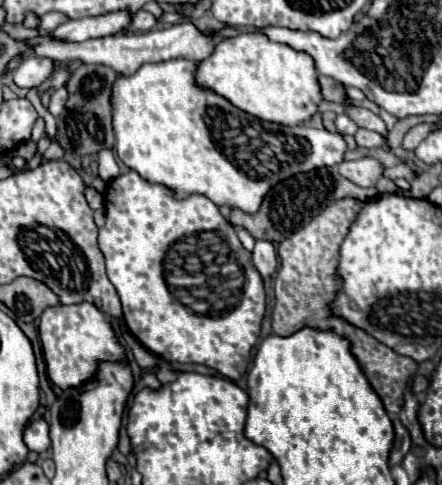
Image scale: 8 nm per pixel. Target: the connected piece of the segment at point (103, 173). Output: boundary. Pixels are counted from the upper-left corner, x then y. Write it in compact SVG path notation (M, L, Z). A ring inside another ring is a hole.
M103 149L99 153L99 177L109 183L111 179L115 179L119 175L119 165L115 163L115 157L113 157L113 151L109 149Z

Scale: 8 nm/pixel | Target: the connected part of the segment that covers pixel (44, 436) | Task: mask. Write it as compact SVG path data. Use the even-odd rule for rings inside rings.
M37 419L37 421L31 421L23 433L23 441L25 445L29 447L29 451L35 451L35 453L41 453L45 451L51 441L49 441L49 425L45 419Z

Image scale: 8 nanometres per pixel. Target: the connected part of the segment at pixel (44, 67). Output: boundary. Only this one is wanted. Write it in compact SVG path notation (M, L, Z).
M25 57L17 69L15 69L15 83L19 87L31 89L31 87L39 87L51 73L53 73L55 65L51 59L47 57Z

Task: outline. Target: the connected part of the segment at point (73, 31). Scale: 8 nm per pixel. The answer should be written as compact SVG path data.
M119 11L119 13L105 13L99 17L83 17L75 21L67 21L59 25L53 31L53 37L65 39L65 41L87 41L95 37L107 37L115 35L131 25L131 13Z

